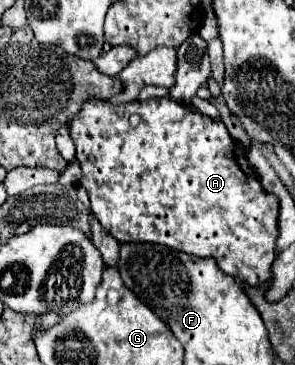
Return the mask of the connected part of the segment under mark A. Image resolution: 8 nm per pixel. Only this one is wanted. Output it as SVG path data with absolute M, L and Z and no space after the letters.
M160 97L160 99L150 99L146 103L124 103L124 105L106 105L100 99L90 99L82 105L82 111L70 121L70 135L74 139L76 145L76 159L80 161L82 167L82 179L80 185L88 191L90 195L90 209L92 215L100 221L100 225L114 235L120 243L160 243L166 245L170 249L176 251L184 251L196 257L214 257L218 267L232 275L232 277L240 277L240 281L250 283L250 285L258 285L270 279L270 265L276 259L274 253L274 243L276 243L276 211L278 211L278 203L274 195L264 193L264 189L260 187L260 181L256 179L256 171L252 171L244 147L232 143L228 129L224 127L224 123L212 121L210 117L184 107L182 103L176 103L174 99L168 97Z

